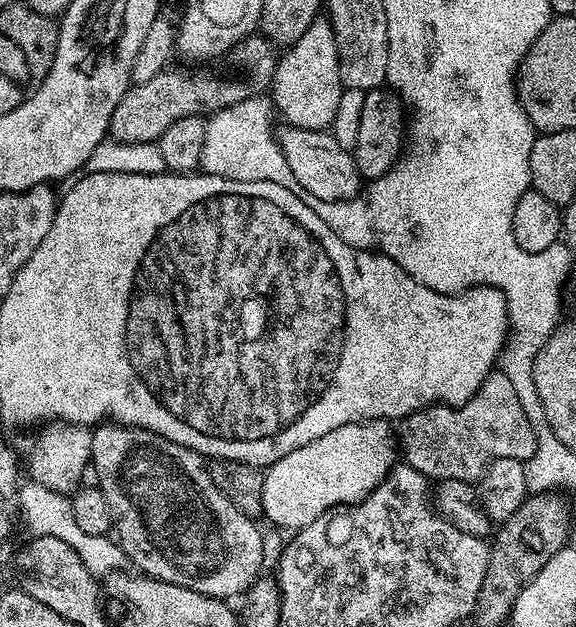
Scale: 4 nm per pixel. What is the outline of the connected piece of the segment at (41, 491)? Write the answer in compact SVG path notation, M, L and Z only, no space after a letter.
M30 479L19 488L16 501L17 504L22 504L22 521L26 524L27 534L30 537L52 535L56 539L64 539L64 543L68 543L68 547L72 547L76 555L80 555L84 567L88 567L88 571L93 573L95 578L102 579L109 574L119 572L127 564L126 553L117 540L109 536L84 535L84 531L76 527L76 519L72 515L72 503L67 494L49 490L48 487Z

